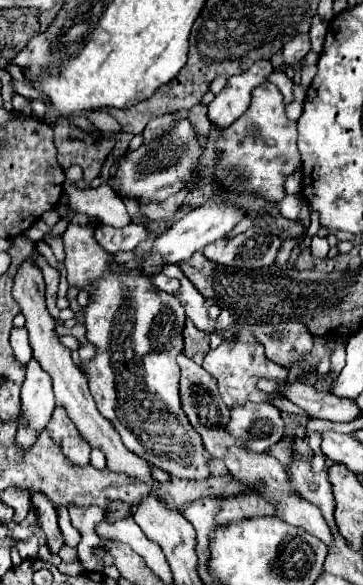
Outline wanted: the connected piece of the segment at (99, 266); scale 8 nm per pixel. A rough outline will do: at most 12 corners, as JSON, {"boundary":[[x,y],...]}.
{"boundary":[[93,226],[63,234],[89,292],[81,364],[125,446],[181,480],[209,452],[179,402],[185,306]]}

